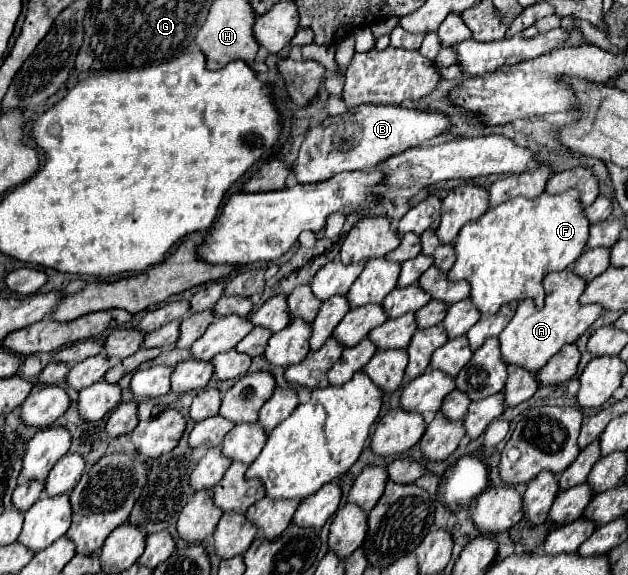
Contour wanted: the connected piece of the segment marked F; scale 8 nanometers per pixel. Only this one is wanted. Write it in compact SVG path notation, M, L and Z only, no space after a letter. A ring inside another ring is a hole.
M566 190L564 194L550 196L550 194L540 194L534 200L526 198L512 198L486 214L482 214L476 222L466 224L456 242L454 242L454 252L456 252L456 262L448 272L448 278L458 282L458 280L468 280L470 282L470 300L472 304L482 312L482 314L496 314L504 304L510 302L522 302L526 298L534 300L536 308L540 310L540 282L548 272L558 272L570 266L586 246L588 238L588 220L584 218L584 208L578 202L576 190Z

